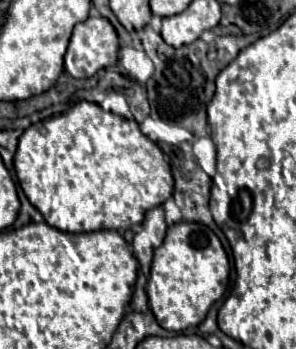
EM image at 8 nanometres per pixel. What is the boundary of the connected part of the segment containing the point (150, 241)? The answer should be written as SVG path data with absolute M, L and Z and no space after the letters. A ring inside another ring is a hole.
M156 206L146 212L144 222L138 226L132 246L134 246L134 256L138 258L142 272L148 274L150 262L152 262L152 252L162 244L162 238L166 234L166 220L164 220L164 206Z

